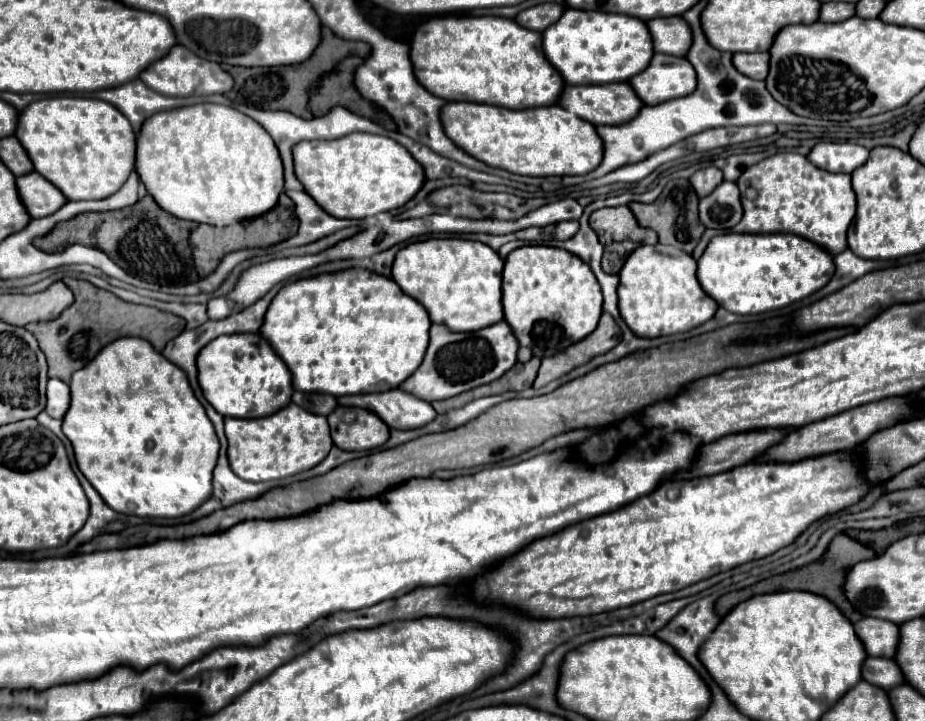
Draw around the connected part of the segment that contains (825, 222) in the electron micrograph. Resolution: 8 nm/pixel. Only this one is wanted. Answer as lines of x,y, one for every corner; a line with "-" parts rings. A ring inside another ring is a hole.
776,154
772,158
766,158
746,168
741,176
737,185
741,191
742,204
744,204
744,216
734,228
734,232
748,232
748,234
792,232
820,244
824,250
832,254
846,250
846,230
856,214
856,194
850,184
850,174
842,174
842,172
832,174
832,172
820,170
800,154

